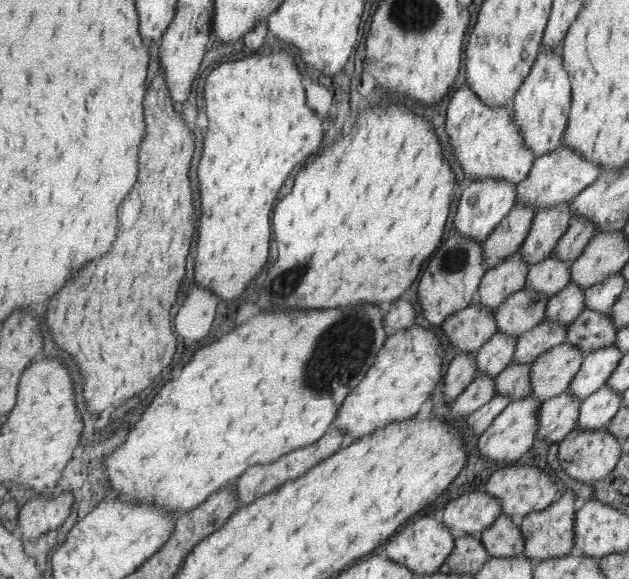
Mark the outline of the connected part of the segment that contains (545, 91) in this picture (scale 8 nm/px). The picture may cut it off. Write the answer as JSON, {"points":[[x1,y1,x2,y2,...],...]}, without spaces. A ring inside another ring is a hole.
{"points":[[556,48,545,49,541,51,533,66,532,72,529,74,526,82,517,91,515,101,511,103,513,113,515,113,515,122,523,132,523,138,527,147,537,156,537,158,545,156,546,153,552,151,561,144,564,139,565,127,568,124,568,115,571,112,571,85,568,80,568,74,565,73,564,65,561,58,555,56]]}

